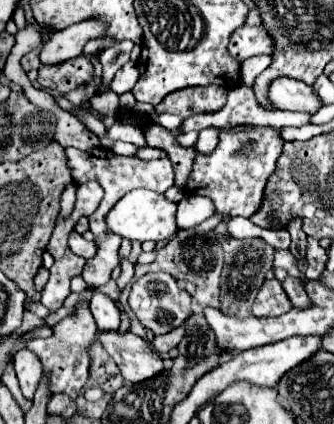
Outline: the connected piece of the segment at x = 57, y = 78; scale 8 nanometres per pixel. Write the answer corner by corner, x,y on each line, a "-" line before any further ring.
87,56
71,58
69,62
59,62
56,65
41,65
39,67
39,84
43,88
59,90
67,94
79,86
85,86
93,78
93,62

